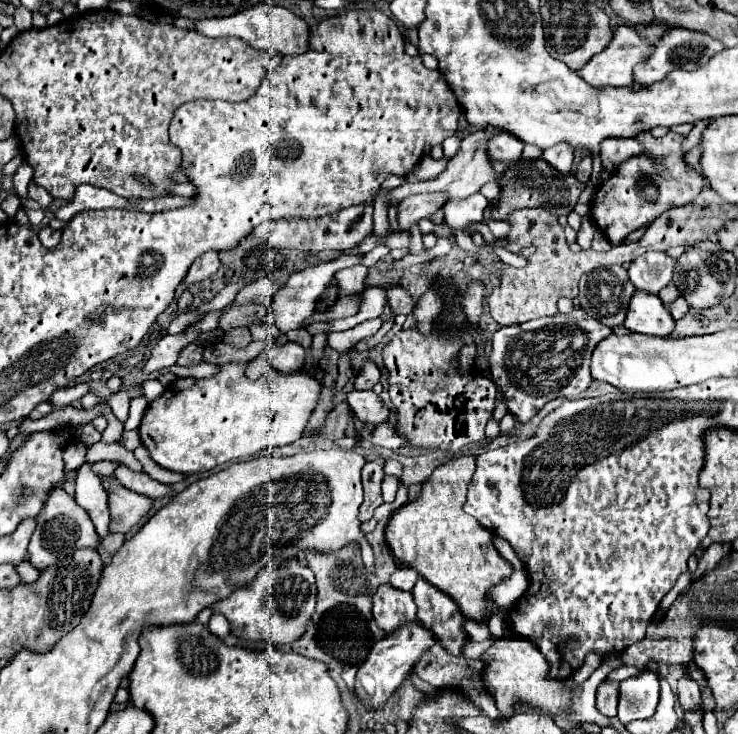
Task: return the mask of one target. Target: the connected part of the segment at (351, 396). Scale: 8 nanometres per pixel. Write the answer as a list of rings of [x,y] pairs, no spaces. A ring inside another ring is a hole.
[[[352,391],[348,393],[348,405],[352,409],[352,413],[366,425],[380,425],[386,421],[388,417],[388,407],[382,403],[380,395],[376,395],[374,391]]]

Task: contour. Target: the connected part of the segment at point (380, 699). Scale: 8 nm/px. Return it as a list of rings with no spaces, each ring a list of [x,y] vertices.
[[[410,621],[404,623],[402,627],[398,627],[398,631],[384,635],[368,653],[366,661],[360,665],[358,675],[356,675],[356,693],[362,699],[364,707],[370,709],[378,709],[384,705],[384,701],[400,687],[400,683],[414,671],[416,661],[426,655],[434,643],[438,643],[434,639],[434,633],[428,631],[426,627],[422,627],[420,621]]]

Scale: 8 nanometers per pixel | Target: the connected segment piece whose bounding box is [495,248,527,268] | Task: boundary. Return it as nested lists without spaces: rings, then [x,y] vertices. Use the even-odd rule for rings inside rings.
[[[496,249],[495,253],[499,256],[499,258],[506,264],[516,267],[516,268],[521,268],[525,267],[527,265],[527,260],[517,256],[516,254],[513,254],[509,251],[506,251],[504,249]]]

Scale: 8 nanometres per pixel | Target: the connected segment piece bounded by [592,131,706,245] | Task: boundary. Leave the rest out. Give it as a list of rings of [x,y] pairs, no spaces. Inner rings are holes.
[[[668,131],[664,137],[654,139],[650,133],[644,133],[638,137],[640,145],[644,147],[646,153],[634,155],[620,163],[612,177],[594,193],[594,205],[592,205],[592,217],[596,225],[608,235],[612,245],[618,245],[620,241],[626,239],[632,231],[652,223],[662,215],[662,211],[668,211],[670,207],[680,207],[690,201],[694,201],[700,191],[706,185],[706,179],[686,165],[684,161],[684,135]],[[658,163],[664,165],[664,171],[658,169]]]

